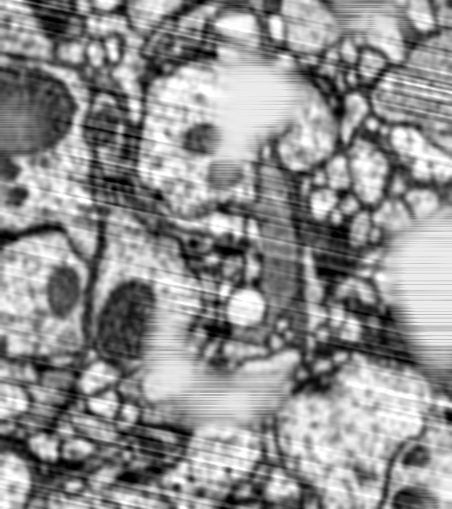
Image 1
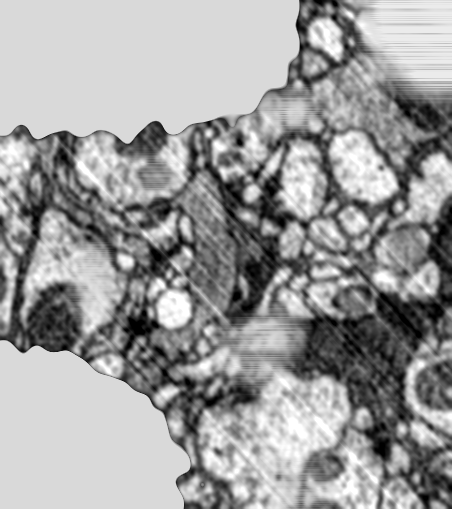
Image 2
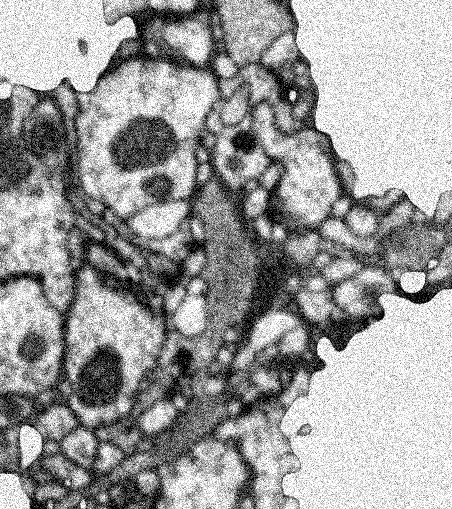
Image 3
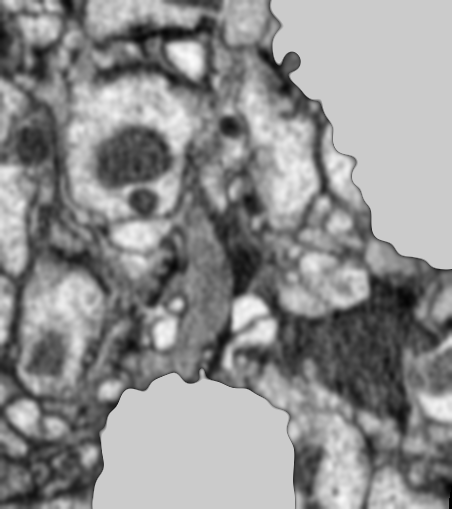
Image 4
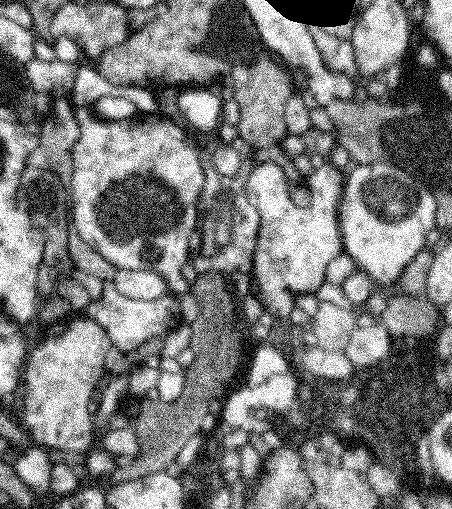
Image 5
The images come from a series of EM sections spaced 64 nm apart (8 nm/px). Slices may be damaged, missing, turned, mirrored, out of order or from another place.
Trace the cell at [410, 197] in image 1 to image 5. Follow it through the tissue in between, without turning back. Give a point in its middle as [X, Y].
[358, 287]

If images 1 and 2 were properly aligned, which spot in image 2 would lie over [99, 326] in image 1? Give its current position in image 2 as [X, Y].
[26, 316]

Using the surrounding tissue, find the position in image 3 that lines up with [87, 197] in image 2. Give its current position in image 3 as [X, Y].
[98, 208]

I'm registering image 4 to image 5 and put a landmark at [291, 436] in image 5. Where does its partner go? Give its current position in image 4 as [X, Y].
[277, 379]

